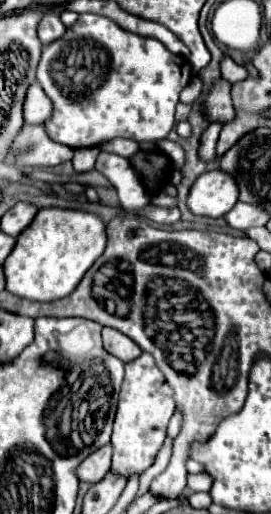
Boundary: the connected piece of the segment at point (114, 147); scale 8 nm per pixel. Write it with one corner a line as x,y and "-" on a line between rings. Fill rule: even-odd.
113,139
113,141
105,141
99,145
101,151
109,151
109,153
117,153
125,159
129,159
135,151
139,151
139,145
135,141
125,141
125,139

